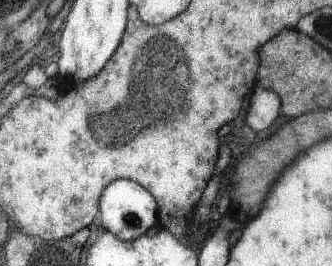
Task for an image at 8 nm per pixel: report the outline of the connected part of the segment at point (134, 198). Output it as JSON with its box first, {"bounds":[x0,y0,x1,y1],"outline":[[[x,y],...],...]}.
{"bounds":[100,179,160,241],"outline":[[[118,179],[106,185],[100,198],[100,222],[106,231],[123,241],[134,241],[160,221],[160,207],[153,194],[140,183],[130,179]]]}

